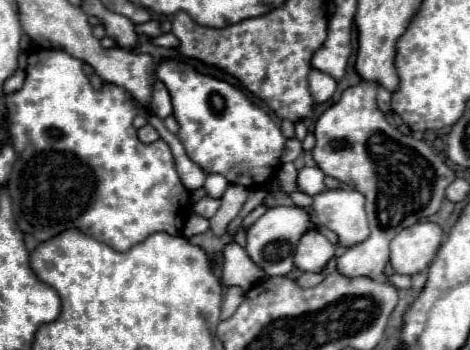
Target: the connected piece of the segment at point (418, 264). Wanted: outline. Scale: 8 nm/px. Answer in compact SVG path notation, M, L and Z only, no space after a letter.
M415 223L395 235L391 241L391 265L395 273L415 275L425 271L443 241L443 229L437 223Z

